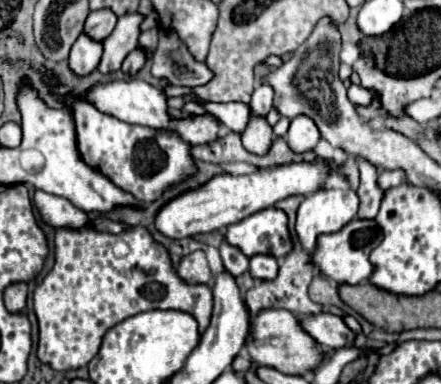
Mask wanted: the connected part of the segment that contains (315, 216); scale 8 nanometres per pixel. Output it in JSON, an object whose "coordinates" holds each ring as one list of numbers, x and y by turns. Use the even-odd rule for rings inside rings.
{"coordinates":[[351,188,321,190,307,196,297,210,295,232,307,254,313,254,319,234,341,230,357,216,359,196]]}

